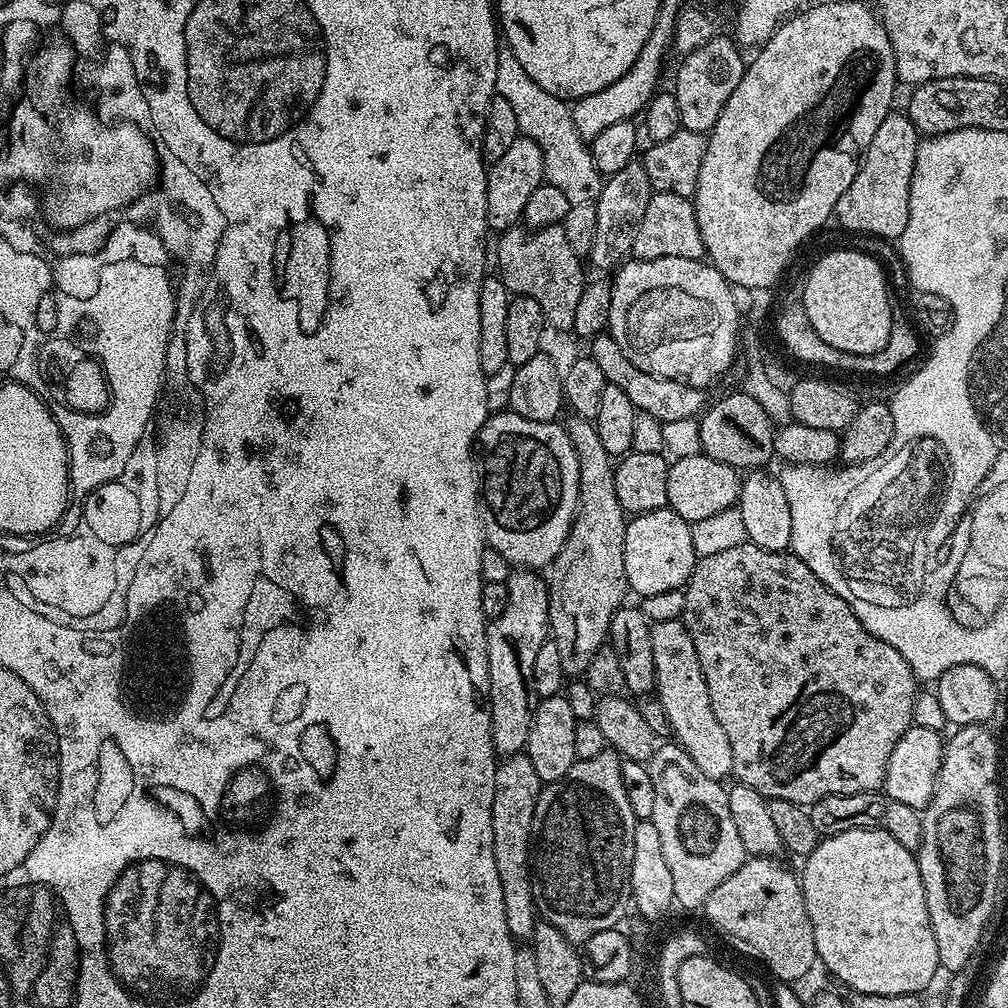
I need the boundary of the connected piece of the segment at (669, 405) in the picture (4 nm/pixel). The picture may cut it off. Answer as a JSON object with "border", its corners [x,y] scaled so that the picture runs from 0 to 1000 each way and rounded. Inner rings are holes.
{"border":[[[596,331],[585,337],[585,352],[589,359],[597,367],[597,371],[605,381],[613,383],[621,395],[631,404],[632,409],[640,409],[649,415],[653,415],[656,421],[661,419],[677,419],[693,414],[700,404],[699,386],[689,385],[684,381],[675,381],[671,377],[662,377],[656,373],[650,373],[648,369],[638,369],[617,351],[617,343],[609,339],[609,335],[602,331]]]}

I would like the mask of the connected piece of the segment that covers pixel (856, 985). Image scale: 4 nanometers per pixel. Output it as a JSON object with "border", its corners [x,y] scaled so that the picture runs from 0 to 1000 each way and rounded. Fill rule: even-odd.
{"border":[[[875,819],[871,821],[852,821],[839,823],[830,829],[818,829],[810,838],[810,842],[797,854],[798,865],[794,869],[794,880],[798,882],[798,894],[808,923],[810,947],[814,957],[818,956],[835,975],[845,984],[859,986],[913,986],[916,980],[934,963],[931,950],[931,935],[927,935],[927,923],[923,919],[923,907],[919,899],[919,887],[913,870],[913,858],[910,850],[899,839],[895,839]]]}

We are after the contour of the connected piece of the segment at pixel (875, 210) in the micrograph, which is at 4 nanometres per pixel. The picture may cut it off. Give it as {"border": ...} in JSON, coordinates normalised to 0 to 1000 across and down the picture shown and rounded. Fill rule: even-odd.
{"border":[[[886,109],[879,117],[875,117],[875,125],[871,125],[871,133],[867,133],[867,141],[863,141],[860,151],[857,152],[853,168],[849,170],[847,181],[831,196],[829,201],[828,217],[833,217],[837,226],[845,230],[866,230],[869,234],[885,234],[892,236],[895,228],[899,228],[899,220],[903,212],[903,181],[907,177],[907,161],[909,150],[915,136],[909,130],[907,121],[896,110]]]}

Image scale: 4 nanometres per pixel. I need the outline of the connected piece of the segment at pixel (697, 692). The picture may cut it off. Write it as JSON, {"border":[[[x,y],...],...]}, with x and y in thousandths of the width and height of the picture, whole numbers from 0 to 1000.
{"border":[[[675,615],[647,619],[647,640],[651,666],[649,690],[665,716],[670,737],[679,743],[696,768],[715,776],[721,775],[728,760],[724,732],[720,732],[720,724],[716,724],[708,708],[708,700],[704,700],[704,685],[692,657],[692,645],[688,645],[688,637],[681,621]]]}

